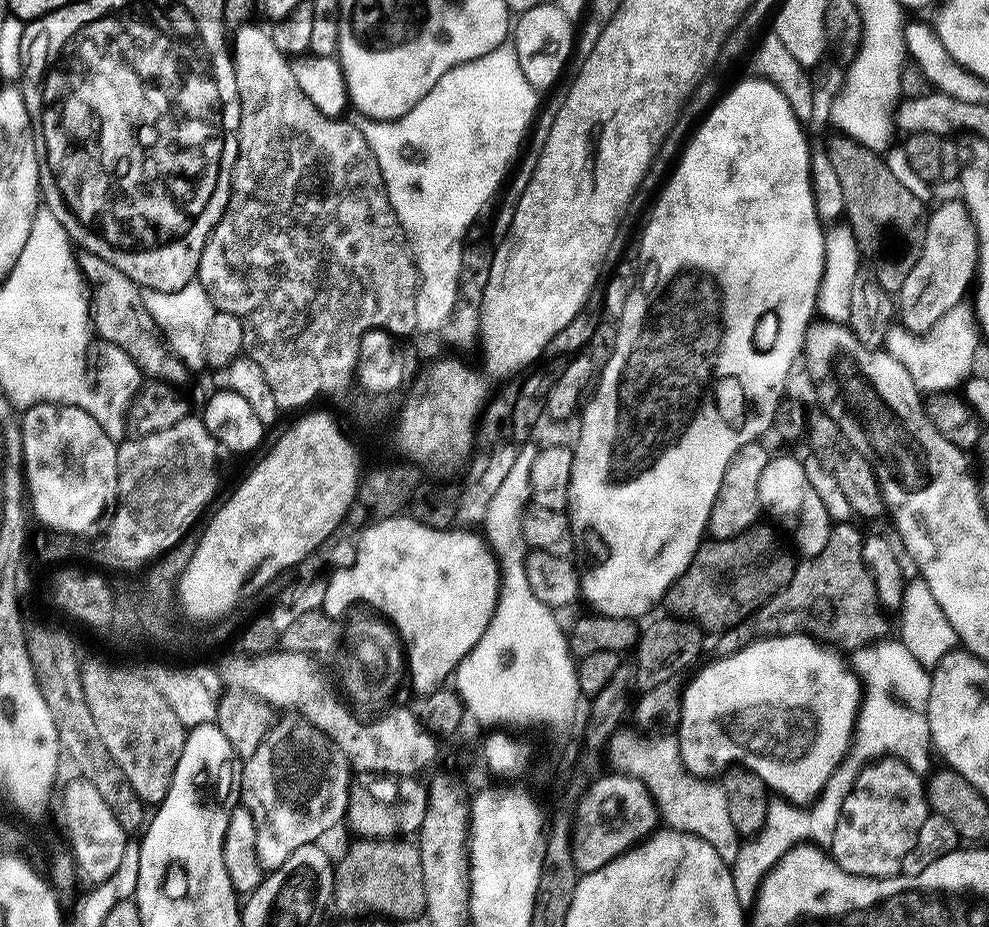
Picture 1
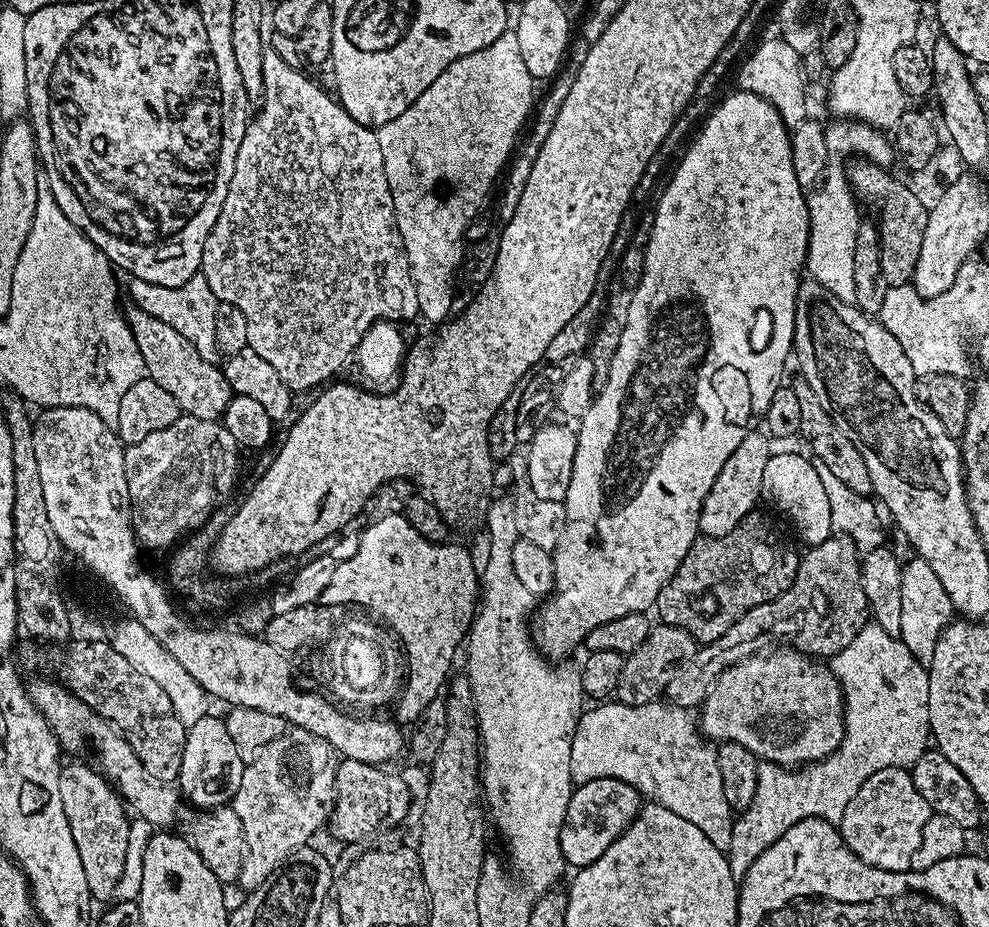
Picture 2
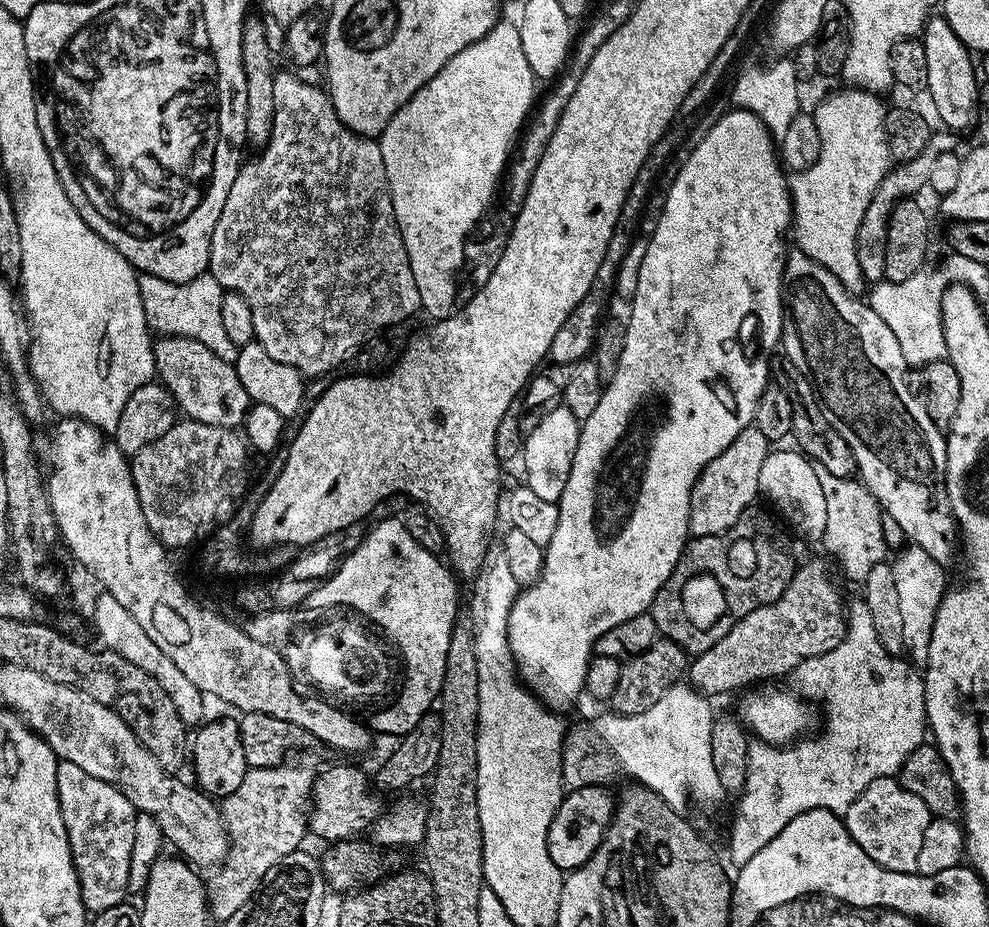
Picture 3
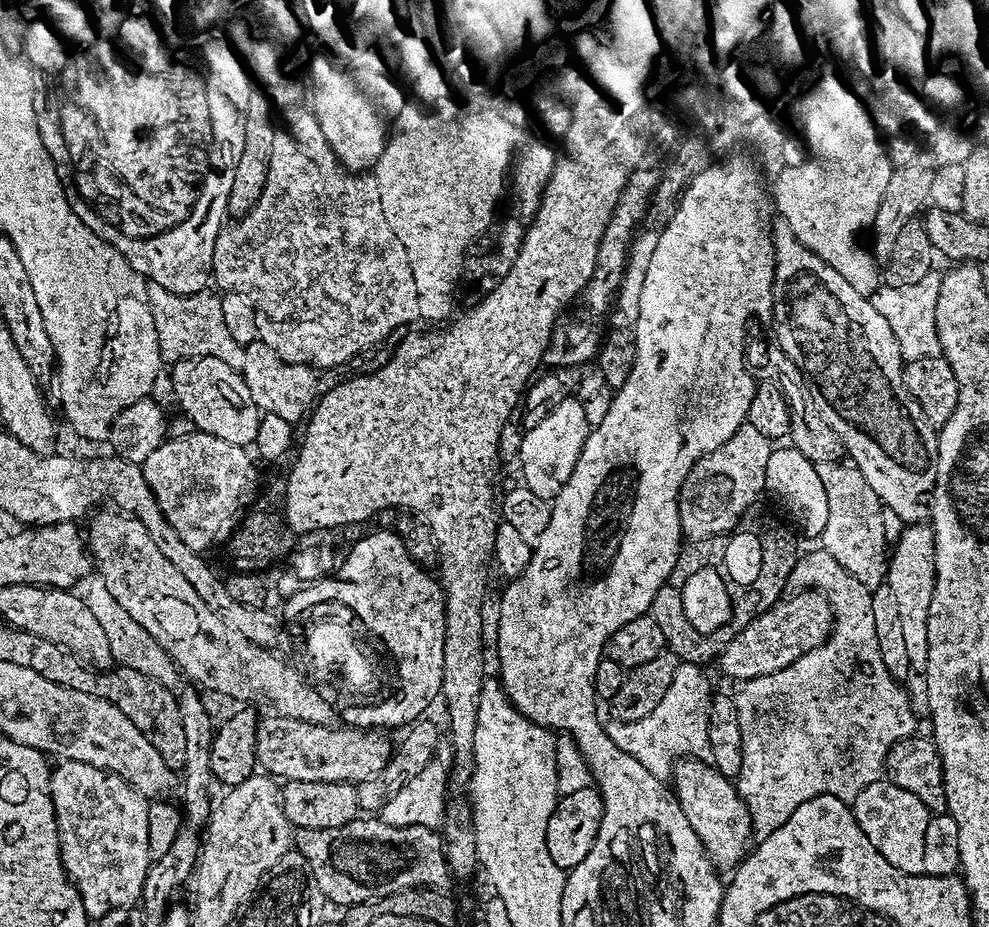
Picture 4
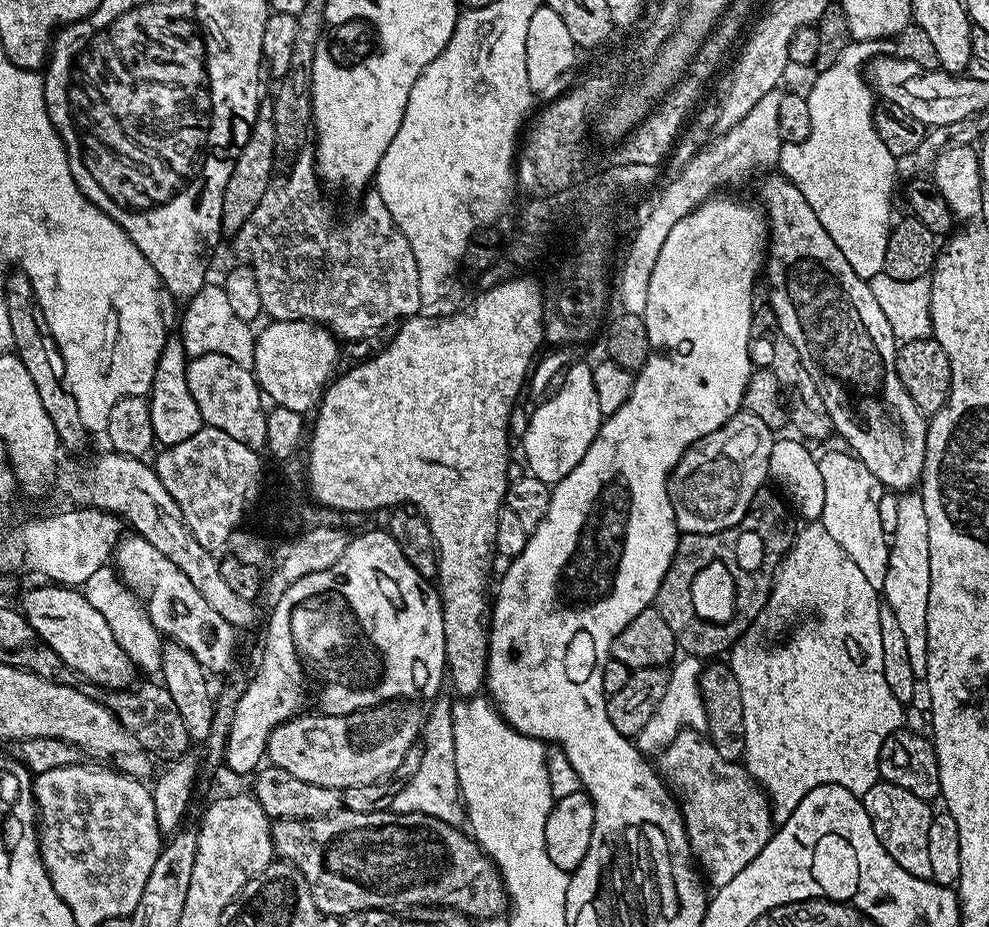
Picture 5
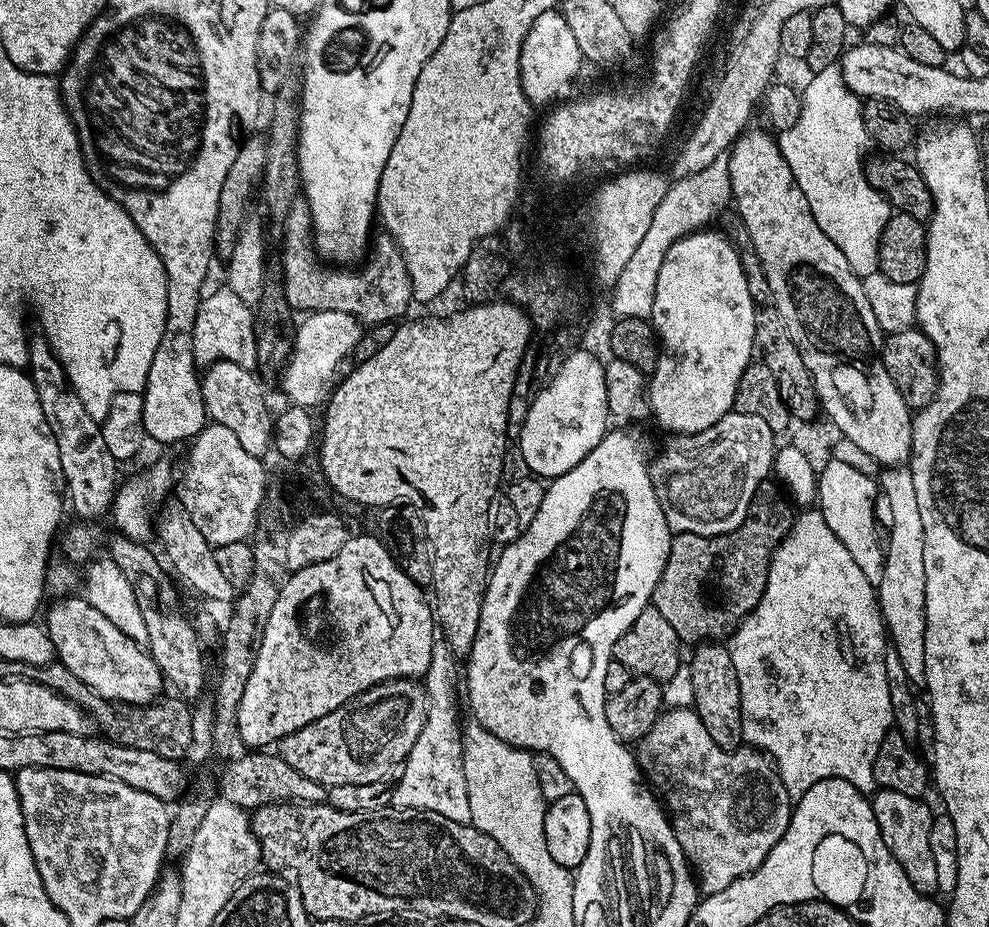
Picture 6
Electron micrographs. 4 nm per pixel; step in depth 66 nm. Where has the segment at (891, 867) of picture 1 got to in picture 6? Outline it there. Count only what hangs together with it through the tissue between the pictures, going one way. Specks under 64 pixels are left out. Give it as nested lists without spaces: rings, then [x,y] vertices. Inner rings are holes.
[[[880,788],[871,797],[871,801],[874,818],[882,834],[882,842],[886,842],[886,850],[894,854],[906,878],[910,878],[910,882],[916,889],[925,894],[935,893],[938,889],[938,873],[930,850],[930,826],[934,819],[934,812],[923,804],[925,802],[923,799],[898,794],[898,790],[889,788]]]

